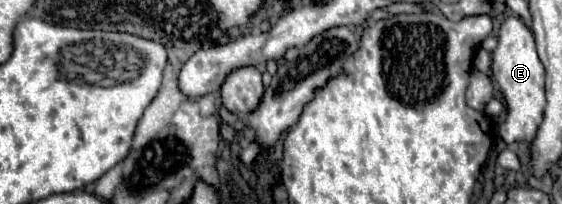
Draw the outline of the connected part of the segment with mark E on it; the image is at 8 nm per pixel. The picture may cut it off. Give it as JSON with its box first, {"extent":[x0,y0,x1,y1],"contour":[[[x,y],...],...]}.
{"extent":[492,17,546,143],"contour":[[[506,17],[498,31],[498,47],[492,51],[492,75],[500,85],[506,99],[506,121],[502,127],[502,139],[506,143],[532,141],[538,125],[542,123],[542,113],[546,107],[544,97],[544,65],[536,53],[534,33],[520,17]]]}

